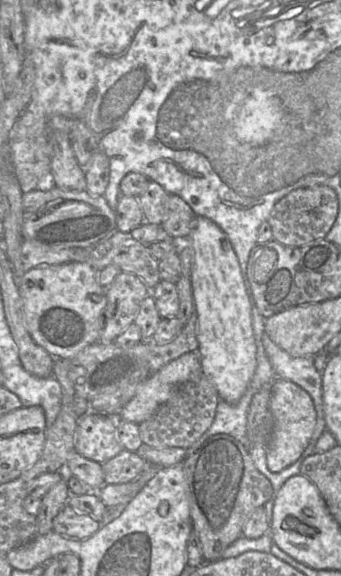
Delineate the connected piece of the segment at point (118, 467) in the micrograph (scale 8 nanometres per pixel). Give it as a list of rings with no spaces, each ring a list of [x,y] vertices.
[[[123,450],[101,465],[105,484],[122,484],[135,480],[147,463],[137,452]]]

